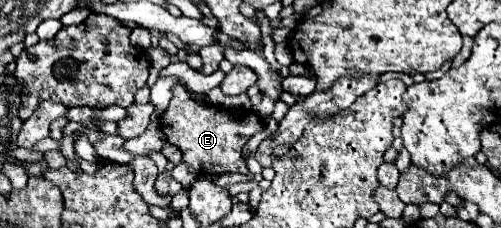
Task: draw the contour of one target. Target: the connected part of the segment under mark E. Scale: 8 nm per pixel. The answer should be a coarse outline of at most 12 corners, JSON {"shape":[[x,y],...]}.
{"shape":[[184,87],[160,117],[198,175],[248,173],[252,111],[220,111]]}

